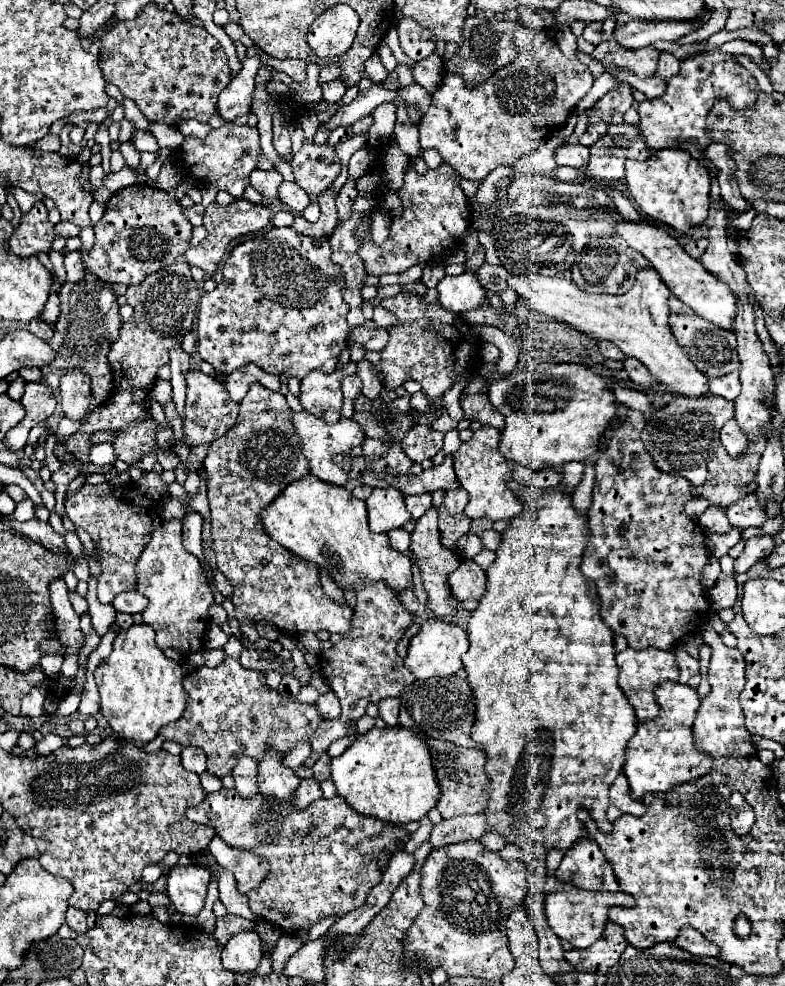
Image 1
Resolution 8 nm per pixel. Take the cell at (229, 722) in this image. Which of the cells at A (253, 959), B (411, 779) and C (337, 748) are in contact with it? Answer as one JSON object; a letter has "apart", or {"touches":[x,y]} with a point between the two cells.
{"A":"apart","B":"apart","C":"apart"}

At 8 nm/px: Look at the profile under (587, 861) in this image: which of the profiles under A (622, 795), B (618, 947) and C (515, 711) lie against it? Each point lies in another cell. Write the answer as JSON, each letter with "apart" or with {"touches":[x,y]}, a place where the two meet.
{"A":"apart","B":"apart","C":{"touches":[577,841]}}

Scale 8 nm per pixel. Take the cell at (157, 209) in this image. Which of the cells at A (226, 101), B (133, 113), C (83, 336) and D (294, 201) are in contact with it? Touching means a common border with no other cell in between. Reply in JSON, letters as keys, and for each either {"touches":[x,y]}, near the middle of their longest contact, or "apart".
{"A":"apart","B":"apart","C":{"touches":[105,281]},"D":"apart"}

